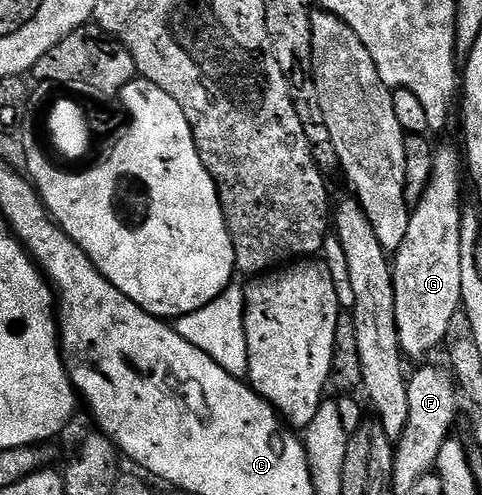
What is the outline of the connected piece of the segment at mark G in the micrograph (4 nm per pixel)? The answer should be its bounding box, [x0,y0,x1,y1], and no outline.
[393,147,464,360]

